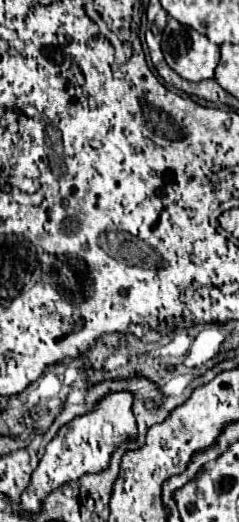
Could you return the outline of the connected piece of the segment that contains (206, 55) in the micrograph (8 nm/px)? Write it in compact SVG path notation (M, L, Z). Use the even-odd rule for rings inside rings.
M169 18L161 38L161 50L169 68L189 82L213 78L219 62L219 46L197 30Z

